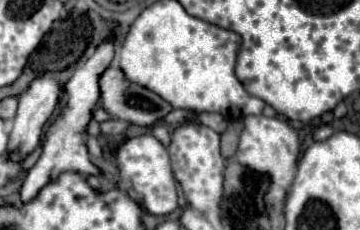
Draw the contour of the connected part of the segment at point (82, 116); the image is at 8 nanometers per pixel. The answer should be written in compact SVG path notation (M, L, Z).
M104 41L102 45L98 45L98 49L88 57L88 61L84 63L84 67L76 69L74 75L70 77L70 81L64 85L66 89L66 105L62 109L62 113L56 117L56 121L50 127L50 133L46 137L44 149L40 159L36 161L36 165L28 171L28 177L20 189L20 199L22 203L32 201L44 185L48 185L50 181L58 179L58 173L64 171L72 171L72 173L92 173L92 175L100 175L100 169L90 161L88 149L86 149L86 125L92 119L92 109L100 99L100 89L98 89L98 77L100 73L110 65L114 57L114 41Z

